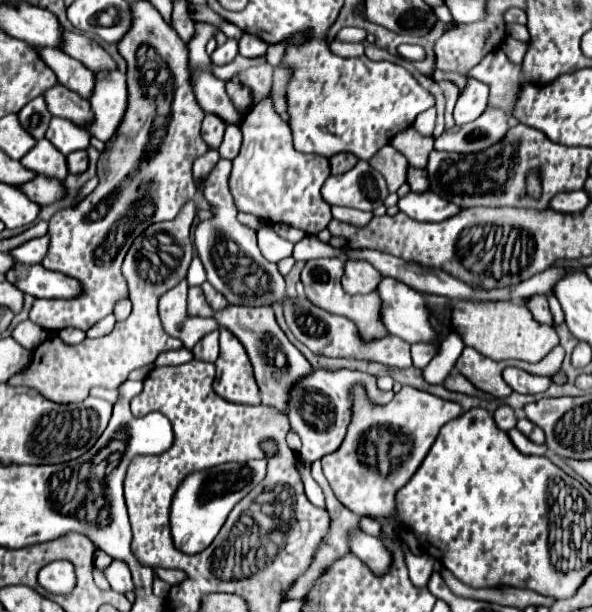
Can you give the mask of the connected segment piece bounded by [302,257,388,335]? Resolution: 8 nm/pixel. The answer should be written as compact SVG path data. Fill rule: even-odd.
M312 259L304 265L302 269L302 283L304 283L304 291L306 297L316 305L322 307L324 311L336 313L336 315L344 315L348 319L352 319L360 331L364 331L364 335L386 335L388 331L384 331L382 323L380 323L380 299L376 299L376 291L368 293L368 295L348 295L342 285L340 285L340 277L344 273L344 261L342 259Z

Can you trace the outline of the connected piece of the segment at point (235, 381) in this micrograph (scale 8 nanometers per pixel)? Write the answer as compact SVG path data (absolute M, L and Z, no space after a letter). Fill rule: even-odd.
M224 327L220 329L220 355L218 355L218 361L216 361L214 391L230 403L260 405L260 391L256 387L256 379L254 379L254 373L252 373L250 359L248 359L248 355L244 355L244 347L240 347L240 341Z

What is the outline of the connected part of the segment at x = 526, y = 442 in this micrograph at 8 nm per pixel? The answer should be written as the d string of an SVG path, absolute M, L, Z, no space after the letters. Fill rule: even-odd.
M516 427L508 431L508 437L510 437L512 445L514 445L518 451L522 451L524 455L546 455L546 451L548 451L546 445L536 445L536 443L532 443L530 439L526 439Z

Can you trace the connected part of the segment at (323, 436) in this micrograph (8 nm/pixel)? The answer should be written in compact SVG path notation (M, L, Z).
M318 369L318 371L312 371L310 377L302 379L300 385L296 385L292 389L288 419L290 419L292 431L296 431L302 439L302 449L300 449L300 459L302 461L306 461L306 463L318 461L324 455L334 453L342 445L342 441L346 437L346 429L348 429L350 419L352 419L350 389L358 383L364 385L366 397L374 405L390 403L392 397L394 397L392 391L380 391L376 387L376 377L372 377L368 373L360 373L360 371L348 371L348 369L338 369L338 371Z

